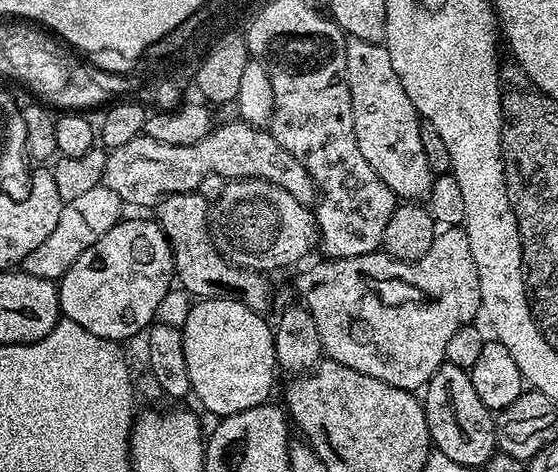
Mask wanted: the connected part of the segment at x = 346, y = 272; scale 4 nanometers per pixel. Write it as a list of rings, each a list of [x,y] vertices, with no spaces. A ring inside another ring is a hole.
[[[447,226],[442,230],[436,231],[435,241],[433,246],[429,246],[429,250],[420,260],[395,260],[392,256],[387,255],[382,250],[376,250],[365,254],[364,256],[341,256],[338,258],[323,258],[320,259],[320,264],[315,264],[312,268],[307,268],[299,276],[299,281],[296,282],[295,288],[299,291],[298,299],[301,301],[303,307],[309,310],[309,314],[313,314],[313,322],[317,322],[317,334],[319,335],[319,343],[322,351],[326,353],[328,357],[337,362],[341,362],[341,366],[349,366],[349,370],[361,370],[361,374],[369,374],[369,378],[381,378],[381,382],[385,382],[389,386],[397,386],[398,388],[405,388],[408,390],[423,390],[426,389],[428,382],[433,378],[433,374],[438,370],[442,364],[445,363],[447,355],[445,354],[445,346],[449,346],[449,338],[453,338],[454,331],[458,330],[462,324],[470,324],[476,318],[475,315],[480,315],[481,305],[483,299],[481,298],[481,286],[479,285],[479,275],[477,274],[477,262],[473,262],[473,249],[469,246],[469,234],[467,233],[466,227],[463,226]]]

